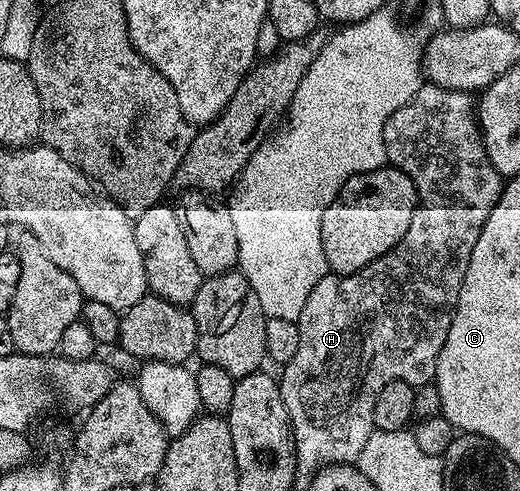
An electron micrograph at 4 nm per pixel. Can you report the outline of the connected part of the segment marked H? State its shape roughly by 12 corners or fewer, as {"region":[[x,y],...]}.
{"region":[[466,92],[383,129],[407,233],[326,274],[279,375],[302,468],[349,465],[437,378],[503,176]]}

